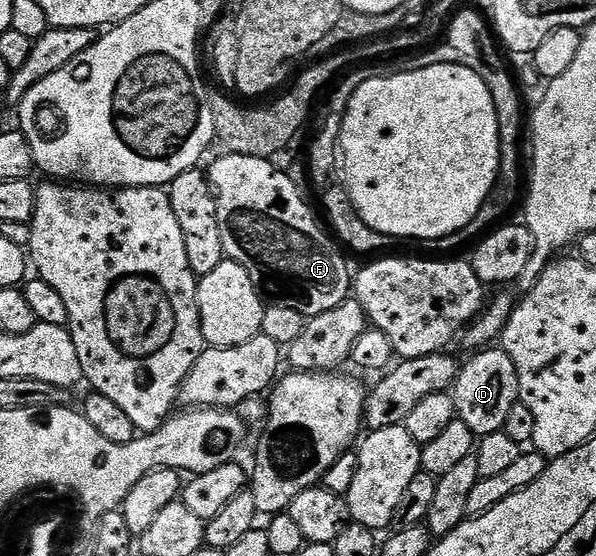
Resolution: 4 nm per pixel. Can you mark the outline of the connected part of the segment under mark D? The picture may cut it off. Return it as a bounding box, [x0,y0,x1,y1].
[452,347,520,439]

